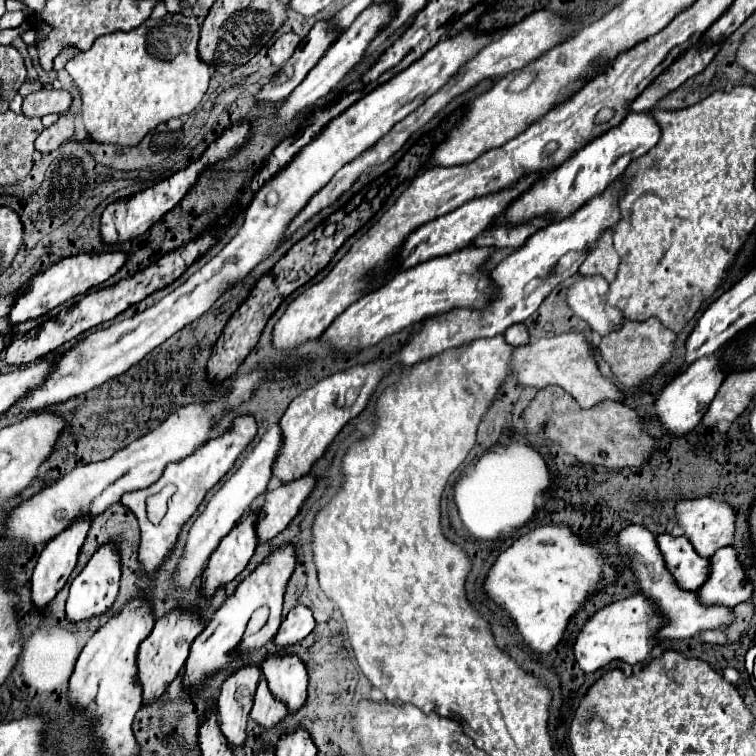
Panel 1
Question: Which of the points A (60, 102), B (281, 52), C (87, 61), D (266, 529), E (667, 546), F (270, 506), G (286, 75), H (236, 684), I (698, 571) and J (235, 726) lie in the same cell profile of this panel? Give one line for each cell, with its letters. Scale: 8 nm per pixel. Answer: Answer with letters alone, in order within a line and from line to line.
A
B
C
D F
E I
G
H J

